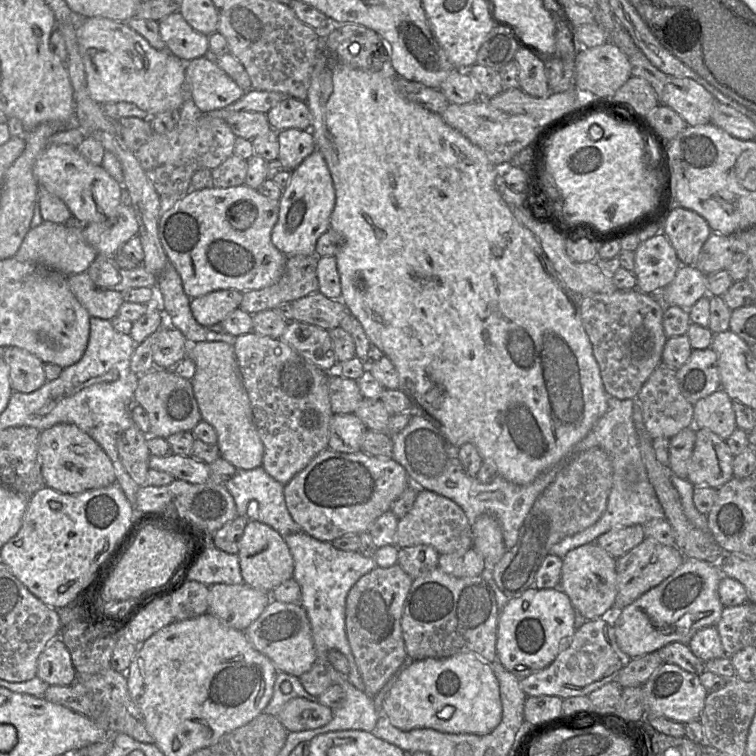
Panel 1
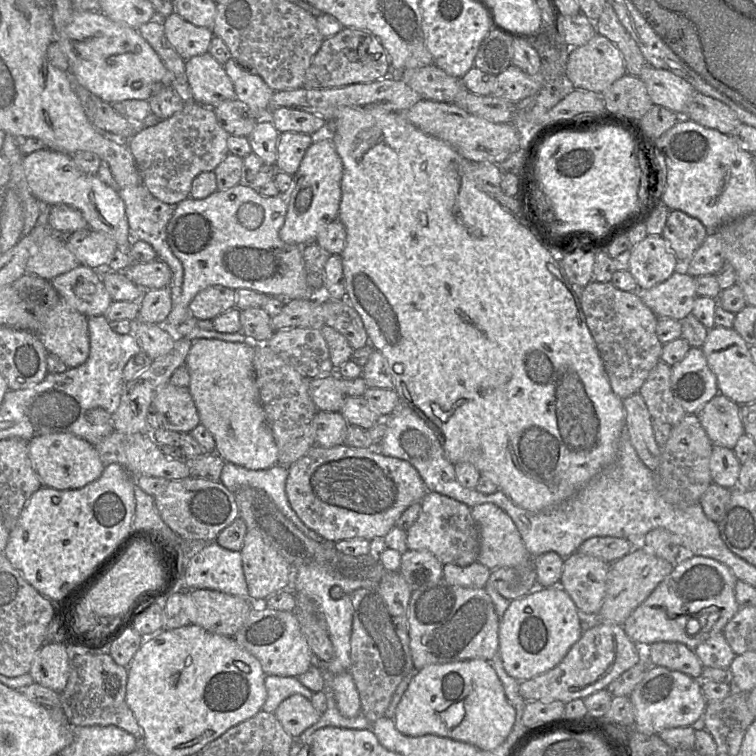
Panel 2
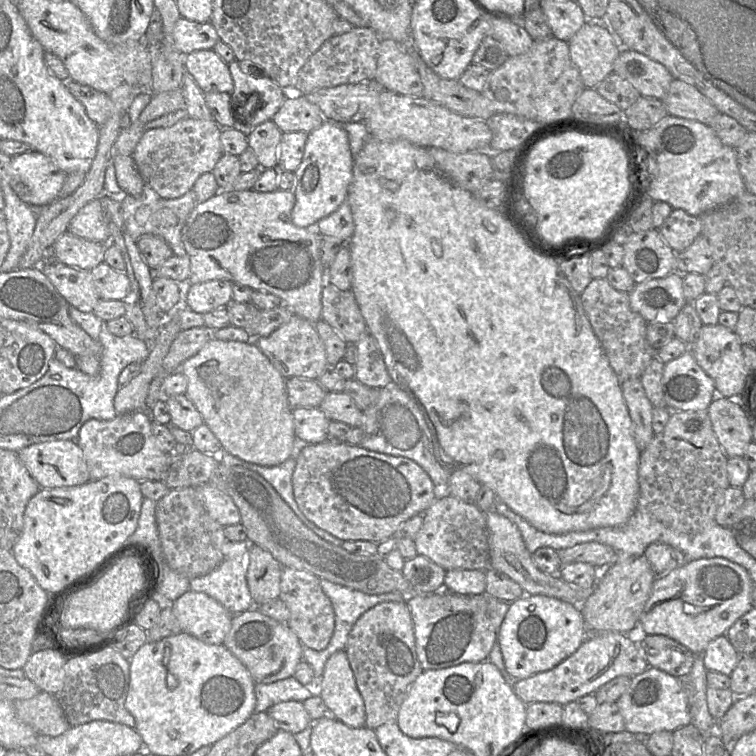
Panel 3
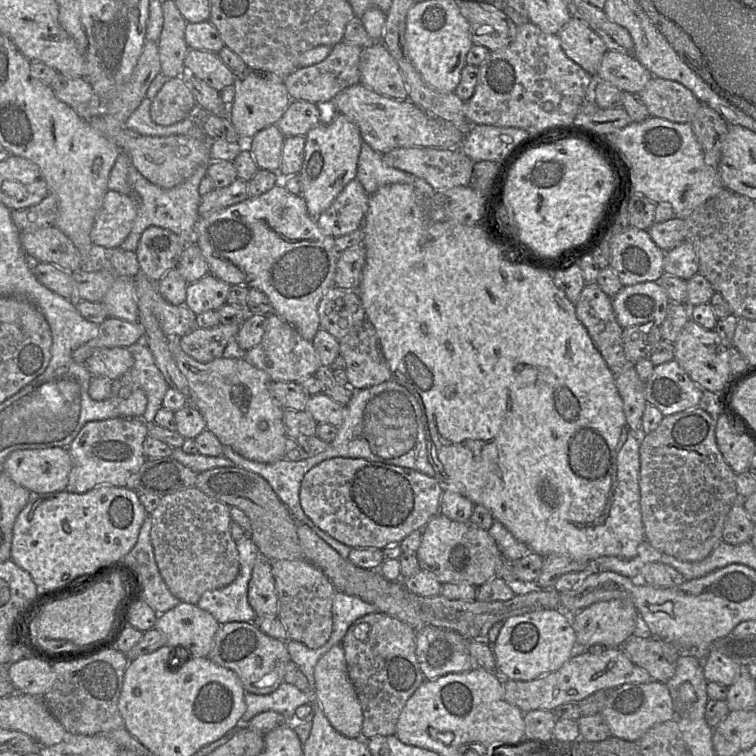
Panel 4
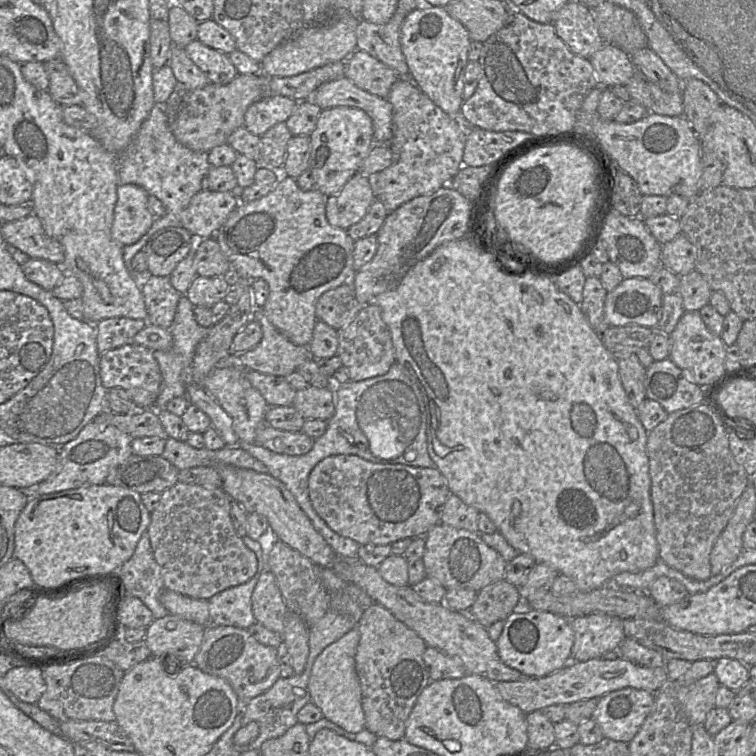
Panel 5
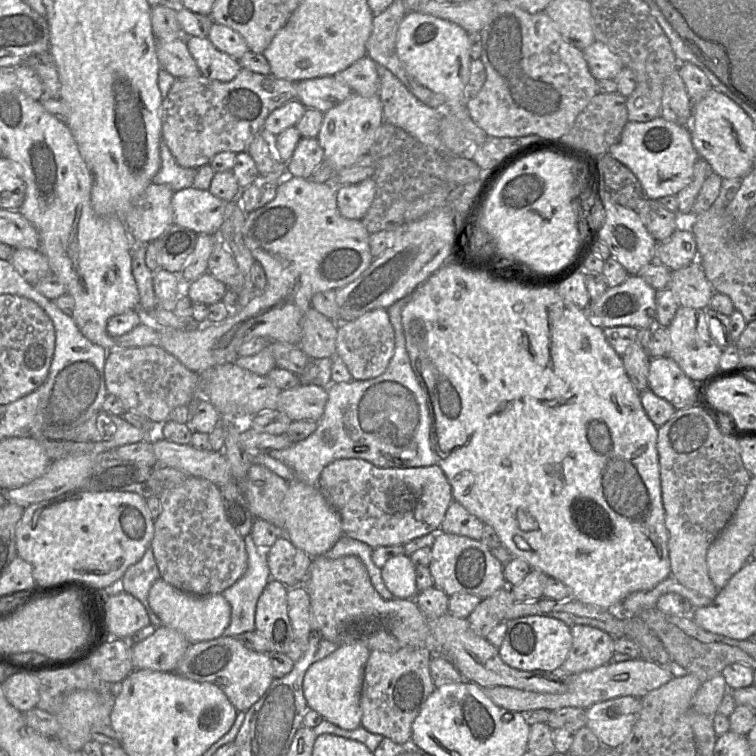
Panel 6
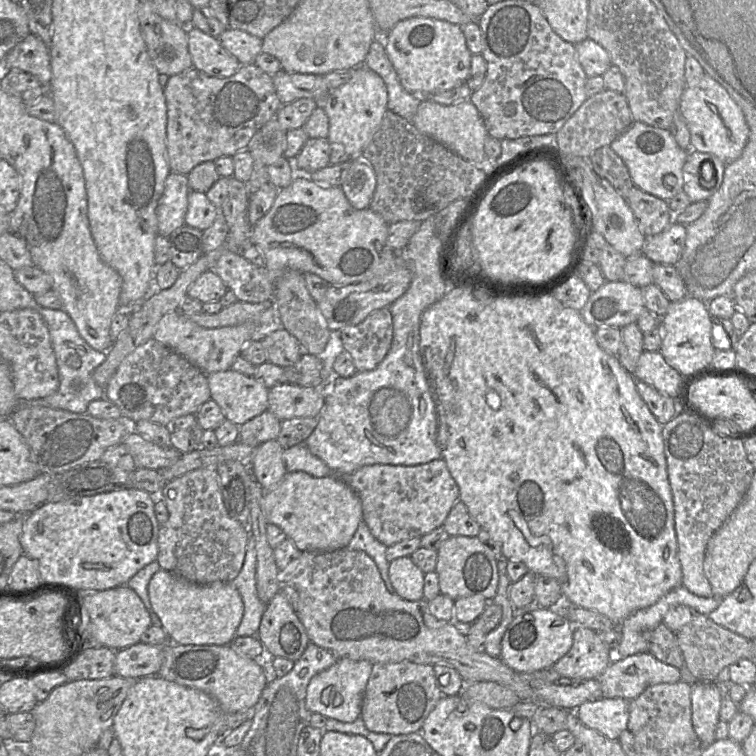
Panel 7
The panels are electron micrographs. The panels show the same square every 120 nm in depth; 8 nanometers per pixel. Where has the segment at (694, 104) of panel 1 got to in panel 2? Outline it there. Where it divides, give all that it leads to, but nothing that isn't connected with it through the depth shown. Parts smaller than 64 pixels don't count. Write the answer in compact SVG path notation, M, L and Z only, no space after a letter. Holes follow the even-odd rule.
M646 65L639 78L644 82L653 105L683 116L694 94L694 88L673 73Z

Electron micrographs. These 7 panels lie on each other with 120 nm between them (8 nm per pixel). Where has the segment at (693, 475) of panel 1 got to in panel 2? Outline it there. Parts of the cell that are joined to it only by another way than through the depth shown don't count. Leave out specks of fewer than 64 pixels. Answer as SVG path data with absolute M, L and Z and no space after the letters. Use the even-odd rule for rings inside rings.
M713 445L710 457L713 483L728 489L738 487L740 468L741 463L732 449Z

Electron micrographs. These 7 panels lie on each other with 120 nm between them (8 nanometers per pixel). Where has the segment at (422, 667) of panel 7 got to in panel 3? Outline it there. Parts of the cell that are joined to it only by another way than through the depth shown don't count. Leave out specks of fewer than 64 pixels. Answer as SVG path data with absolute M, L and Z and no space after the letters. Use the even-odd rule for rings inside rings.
M404 600L404 601L398 601L398 602L382 602L370 608L365 613L363 613L356 621L356 623L354 624L354 626L352 627L348 635L345 651L355 677L357 688L364 701L365 713L366 713L365 726L368 727L369 729L375 730L377 727L387 722L396 721L400 706L410 686L415 681L415 679L424 671L418 660L417 653L416 653L413 621L411 618L411 613L410 613L407 601Z

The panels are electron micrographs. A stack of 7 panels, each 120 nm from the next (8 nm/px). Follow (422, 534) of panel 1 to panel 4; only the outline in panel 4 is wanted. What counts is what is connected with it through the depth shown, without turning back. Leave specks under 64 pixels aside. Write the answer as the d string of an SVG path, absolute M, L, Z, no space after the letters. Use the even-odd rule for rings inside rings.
M437 514L422 531L422 540L416 552L420 568L431 572L442 584L468 583L480 587L496 575L499 576L499 559L502 554L487 530L471 521L457 522Z

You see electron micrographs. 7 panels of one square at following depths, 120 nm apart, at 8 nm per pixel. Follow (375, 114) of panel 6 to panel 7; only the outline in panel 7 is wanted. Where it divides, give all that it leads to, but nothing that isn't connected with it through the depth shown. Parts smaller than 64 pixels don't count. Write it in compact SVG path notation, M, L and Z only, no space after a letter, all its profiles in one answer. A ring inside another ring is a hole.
M360 65L353 69L353 75L346 84L330 89L327 96L319 101L329 119L329 143L340 143L351 159L361 159L361 153L387 111L388 93L382 78L365 65Z

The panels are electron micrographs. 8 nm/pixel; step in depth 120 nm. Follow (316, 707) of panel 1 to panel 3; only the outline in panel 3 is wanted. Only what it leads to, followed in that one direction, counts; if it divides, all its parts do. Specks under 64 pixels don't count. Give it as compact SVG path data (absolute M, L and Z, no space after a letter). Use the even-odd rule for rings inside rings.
M286 701L270 707L266 712L280 730L292 734L304 730L312 721L302 702Z

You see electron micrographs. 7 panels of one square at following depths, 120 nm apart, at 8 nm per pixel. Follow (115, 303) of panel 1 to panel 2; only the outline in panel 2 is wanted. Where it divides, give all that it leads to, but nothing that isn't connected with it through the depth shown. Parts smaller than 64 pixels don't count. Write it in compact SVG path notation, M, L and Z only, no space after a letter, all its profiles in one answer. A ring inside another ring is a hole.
M79 265L51 280L60 297L87 318L104 315L113 302L98 270Z

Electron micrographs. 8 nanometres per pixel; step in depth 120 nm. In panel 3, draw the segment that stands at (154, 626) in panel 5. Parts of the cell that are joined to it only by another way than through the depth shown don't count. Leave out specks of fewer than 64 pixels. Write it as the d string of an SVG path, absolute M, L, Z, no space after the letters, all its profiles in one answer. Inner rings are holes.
M187 591L172 603L182 632L219 645L230 631L233 615L205 593Z

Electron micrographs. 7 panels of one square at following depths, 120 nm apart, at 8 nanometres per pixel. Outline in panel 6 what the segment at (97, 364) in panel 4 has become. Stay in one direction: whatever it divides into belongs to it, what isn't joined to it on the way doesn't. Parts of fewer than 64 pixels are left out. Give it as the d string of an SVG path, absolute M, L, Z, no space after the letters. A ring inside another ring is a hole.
M144 346L128 348L125 350L107 350L104 365L104 381L108 394L119 397L124 405L125 411L136 411L145 416L154 424L161 424L168 420L171 410L177 406L188 405L197 388L198 374L185 367L177 358L165 351L161 346Z

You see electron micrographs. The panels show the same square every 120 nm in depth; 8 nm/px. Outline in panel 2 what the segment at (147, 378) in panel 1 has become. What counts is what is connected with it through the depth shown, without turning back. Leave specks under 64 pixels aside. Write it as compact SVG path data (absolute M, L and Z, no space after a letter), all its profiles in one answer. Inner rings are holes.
M169 382L155 394L151 406L158 413L160 427L178 433L190 433L200 424L199 415L187 387Z

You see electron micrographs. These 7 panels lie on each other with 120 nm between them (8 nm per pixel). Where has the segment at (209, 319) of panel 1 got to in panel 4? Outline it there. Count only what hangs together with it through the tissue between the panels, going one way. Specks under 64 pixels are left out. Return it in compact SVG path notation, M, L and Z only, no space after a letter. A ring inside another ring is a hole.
M207 274L187 286L186 305L197 315L224 305L231 285Z

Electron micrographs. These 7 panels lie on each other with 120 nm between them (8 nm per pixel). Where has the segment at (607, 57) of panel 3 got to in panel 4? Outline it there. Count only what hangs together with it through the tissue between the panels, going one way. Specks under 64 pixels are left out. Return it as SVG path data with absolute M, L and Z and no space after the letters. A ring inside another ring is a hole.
M571 17L558 32L561 47L568 58L596 77L607 47L602 38L583 20Z

